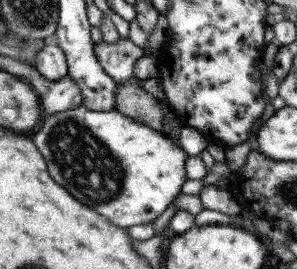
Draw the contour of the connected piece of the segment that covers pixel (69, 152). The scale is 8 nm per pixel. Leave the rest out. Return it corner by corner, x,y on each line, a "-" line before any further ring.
81,105
77,109
54,113
42,123
32,140
45,159
49,159
48,168
57,183
69,187
81,203
89,203
89,207
101,212
112,224
124,228
149,225
161,217
161,213
181,194
187,181
187,168
193,164
178,141
119,110
93,111

